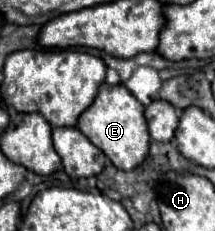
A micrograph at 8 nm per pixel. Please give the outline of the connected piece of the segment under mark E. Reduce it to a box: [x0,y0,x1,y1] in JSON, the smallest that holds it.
[77,83,149,171]

